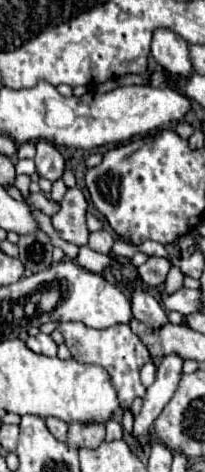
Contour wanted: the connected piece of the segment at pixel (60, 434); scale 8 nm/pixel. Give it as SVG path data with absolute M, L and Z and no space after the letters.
M48 417L48 419L46 419L46 425L48 425L50 433L52 433L58 441L66 441L66 435L68 435L68 423L64 423L62 419L56 419L56 417Z

